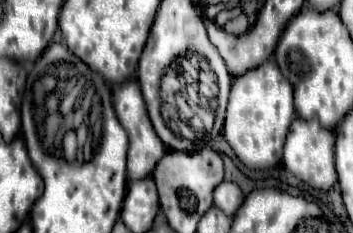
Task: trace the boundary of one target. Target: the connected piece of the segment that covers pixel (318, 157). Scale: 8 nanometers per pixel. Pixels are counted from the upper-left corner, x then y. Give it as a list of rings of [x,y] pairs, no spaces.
[[[295,119],[291,123],[289,133],[287,133],[285,151],[283,151],[283,165],[287,171],[291,171],[297,179],[311,185],[313,189],[327,191],[337,183],[335,163],[333,163],[333,147],[335,147],[335,135],[329,129],[323,129],[317,121]]]

